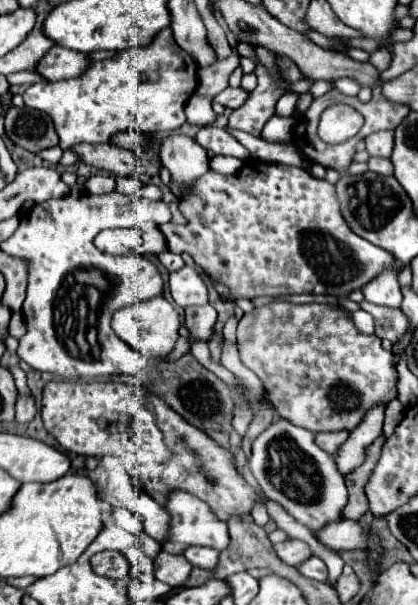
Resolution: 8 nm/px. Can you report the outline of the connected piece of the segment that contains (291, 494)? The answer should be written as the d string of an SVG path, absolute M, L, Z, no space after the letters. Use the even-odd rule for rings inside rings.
M284 418L274 420L252 442L252 454L248 464L264 494L312 530L332 520L338 520L342 508L348 502L346 484L336 470L332 456L314 444L314 432L298 428Z

